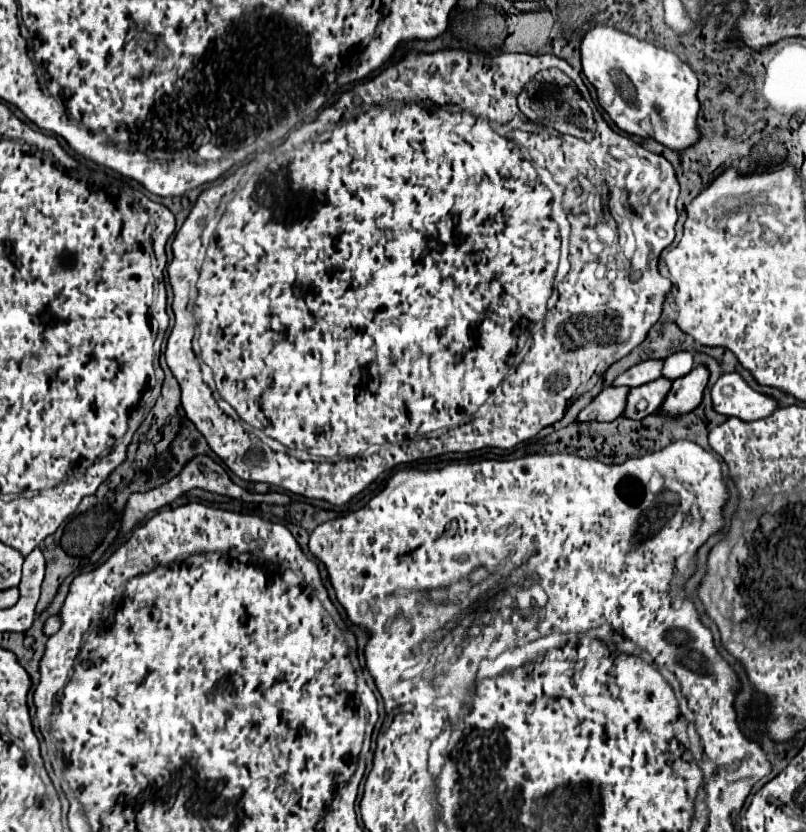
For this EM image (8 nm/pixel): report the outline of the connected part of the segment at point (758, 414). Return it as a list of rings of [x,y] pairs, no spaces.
[[[722,374],[710,390],[712,408],[728,418],[754,422],[770,416],[776,410],[776,400],[752,390],[740,374]]]

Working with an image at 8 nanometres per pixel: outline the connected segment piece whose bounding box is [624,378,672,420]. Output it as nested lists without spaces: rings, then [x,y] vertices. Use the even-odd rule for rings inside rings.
[[[658,378],[654,382],[648,382],[646,386],[638,386],[638,388],[630,390],[628,400],[626,400],[624,416],[630,418],[630,420],[642,420],[644,416],[656,412],[660,408],[660,404],[664,402],[670,386],[672,386],[672,382],[668,382],[666,378]],[[640,400],[646,400],[648,402],[648,408],[644,412],[636,412],[636,404]]]

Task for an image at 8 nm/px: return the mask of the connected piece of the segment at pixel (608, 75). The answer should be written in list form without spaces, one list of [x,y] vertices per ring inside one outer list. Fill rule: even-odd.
[[[594,26],[582,36],[580,60],[584,76],[596,88],[600,106],[622,132],[652,136],[670,150],[684,150],[698,142],[698,78],[676,54],[614,26]]]

